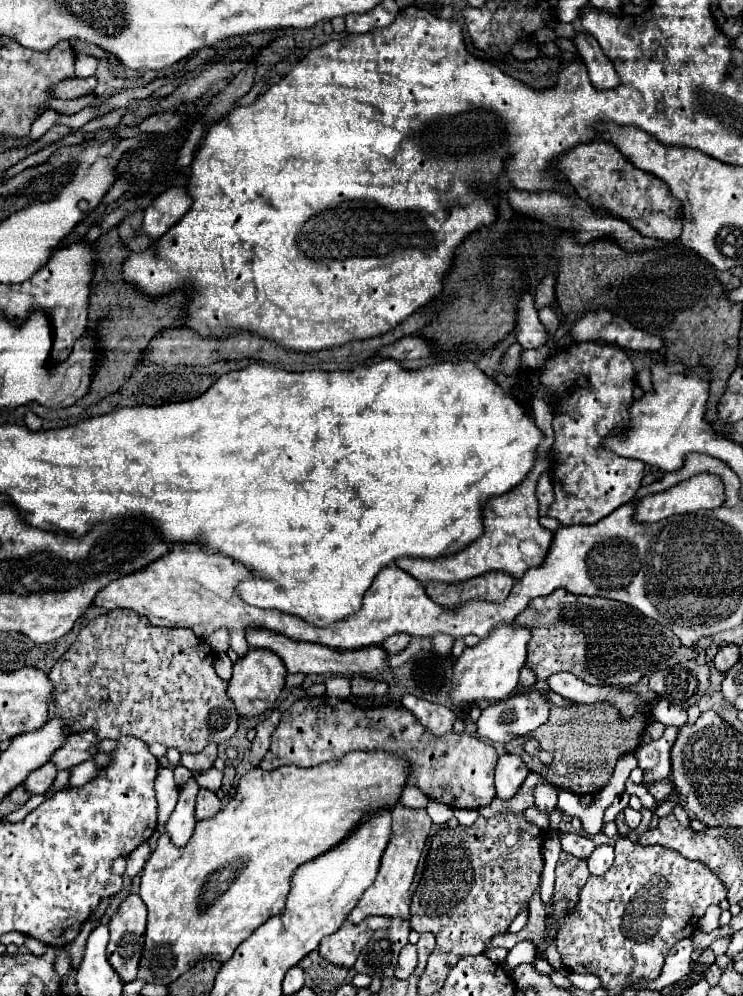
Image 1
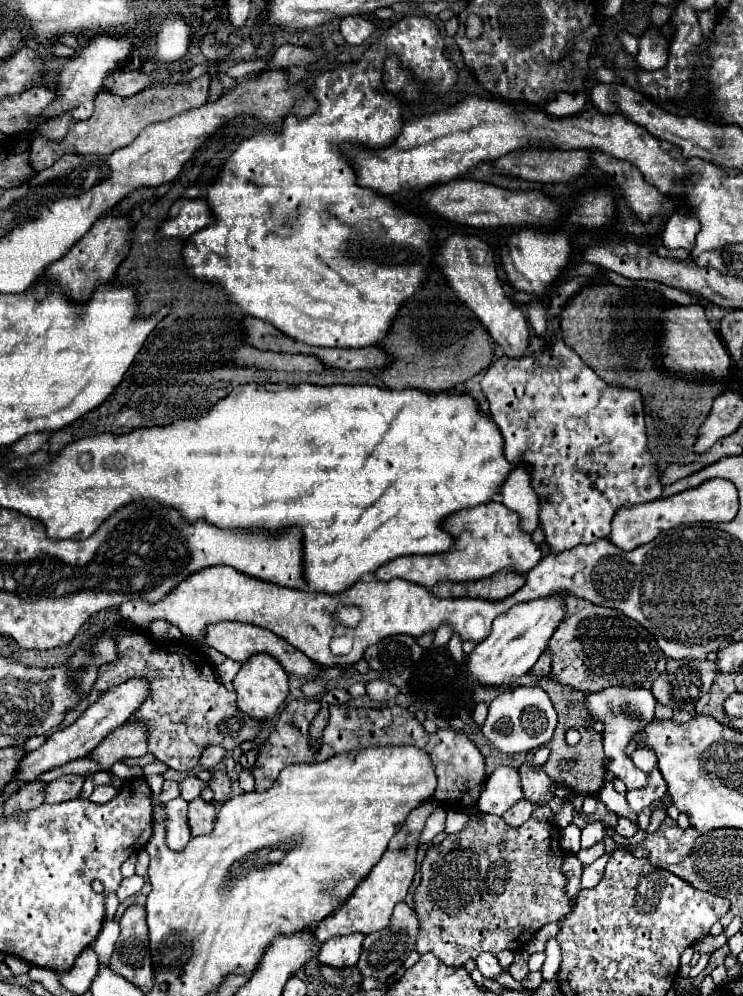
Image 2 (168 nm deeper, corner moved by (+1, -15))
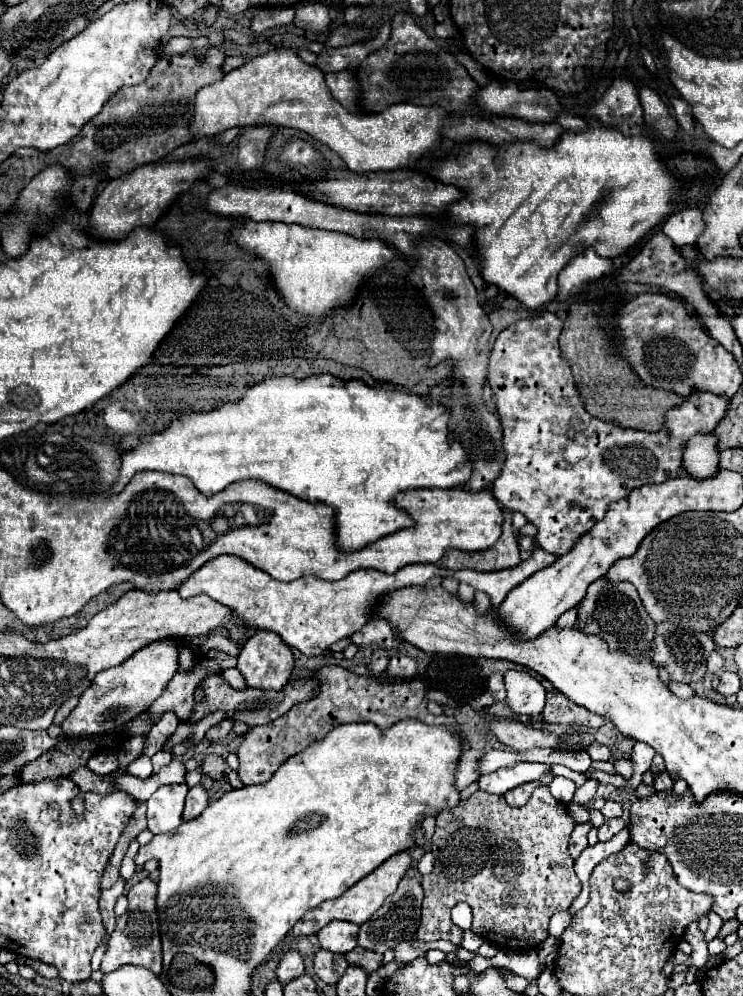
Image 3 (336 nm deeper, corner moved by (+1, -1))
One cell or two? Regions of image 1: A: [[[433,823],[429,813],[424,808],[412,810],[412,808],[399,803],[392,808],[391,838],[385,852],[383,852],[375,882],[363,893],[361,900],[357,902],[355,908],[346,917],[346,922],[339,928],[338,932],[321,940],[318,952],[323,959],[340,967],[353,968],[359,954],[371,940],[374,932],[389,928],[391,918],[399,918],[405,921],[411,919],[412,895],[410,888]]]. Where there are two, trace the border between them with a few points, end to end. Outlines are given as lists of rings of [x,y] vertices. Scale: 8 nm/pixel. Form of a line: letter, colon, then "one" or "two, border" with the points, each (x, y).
A: two, border (390, 918), (388, 916), (371, 914), (358, 923), (346, 921)

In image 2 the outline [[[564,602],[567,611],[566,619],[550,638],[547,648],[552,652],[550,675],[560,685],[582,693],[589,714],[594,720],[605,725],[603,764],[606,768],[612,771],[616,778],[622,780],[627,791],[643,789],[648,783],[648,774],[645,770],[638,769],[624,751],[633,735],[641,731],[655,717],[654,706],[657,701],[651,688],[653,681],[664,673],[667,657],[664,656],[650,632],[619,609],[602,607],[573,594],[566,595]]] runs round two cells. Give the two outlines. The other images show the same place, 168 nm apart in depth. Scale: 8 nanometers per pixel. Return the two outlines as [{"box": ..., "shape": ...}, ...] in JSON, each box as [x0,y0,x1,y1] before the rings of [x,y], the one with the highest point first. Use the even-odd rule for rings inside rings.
[{"box":[547,594,667,695],"shape":[[[573,594],[565,596],[566,619],[556,629],[547,650],[552,652],[552,666],[550,675],[560,685],[570,687],[582,693],[582,695],[596,693],[601,689],[609,687],[646,688],[651,689],[652,683],[666,669],[667,657],[664,656],[656,639],[650,632],[637,623],[634,619],[627,617],[619,609],[602,607],[581,599]]]},{"box":[584,687,657,791],"shape":[[[609,687],[596,693],[585,694],[584,702],[593,719],[605,725],[603,733],[605,759],[603,759],[603,764],[616,775],[616,778],[622,780],[627,791],[643,789],[648,783],[648,774],[645,770],[638,769],[624,751],[633,735],[641,731],[655,717],[654,706],[657,701],[651,689]]]}]

